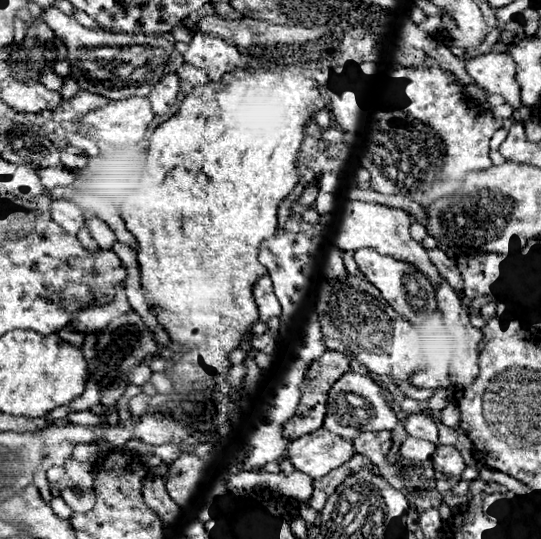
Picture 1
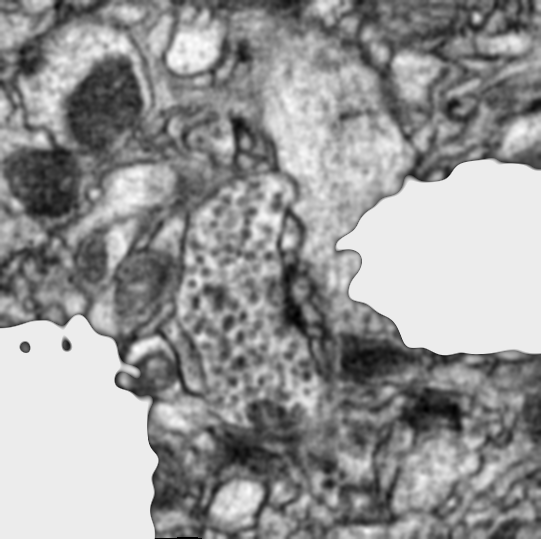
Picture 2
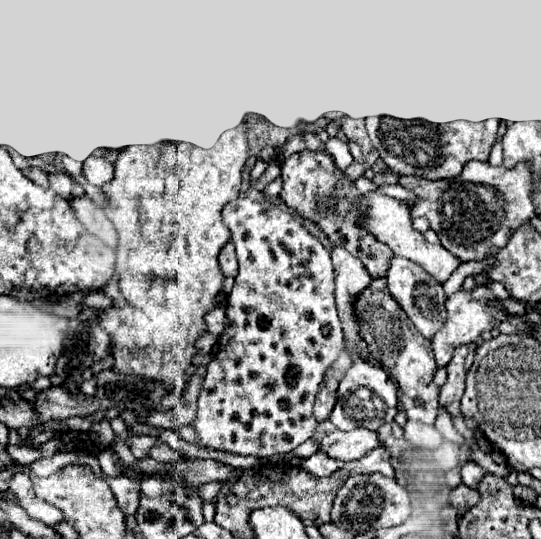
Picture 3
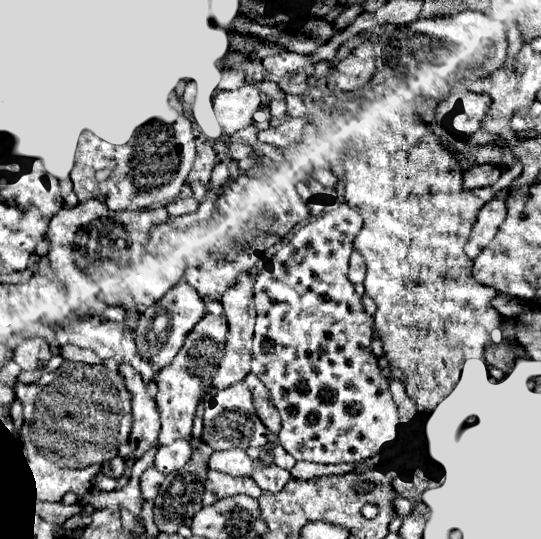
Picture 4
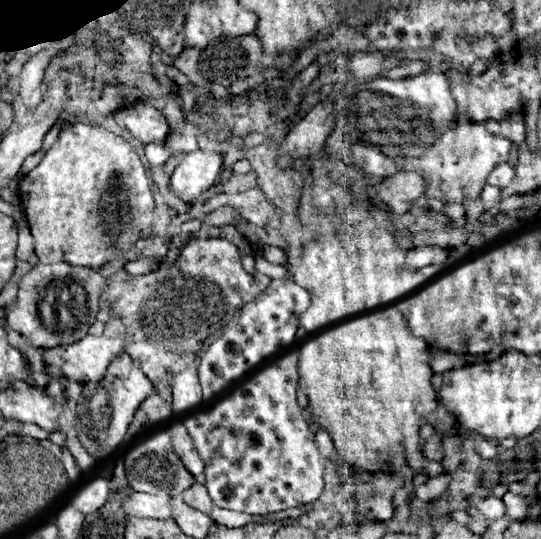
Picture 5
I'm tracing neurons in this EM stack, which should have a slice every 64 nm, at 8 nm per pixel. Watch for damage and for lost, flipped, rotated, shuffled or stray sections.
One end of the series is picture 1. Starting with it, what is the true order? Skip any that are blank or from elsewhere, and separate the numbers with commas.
1, 2, 3, 4, 5

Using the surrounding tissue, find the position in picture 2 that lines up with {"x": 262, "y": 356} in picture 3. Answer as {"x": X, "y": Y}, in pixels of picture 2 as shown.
{"x": 253, "y": 328}

